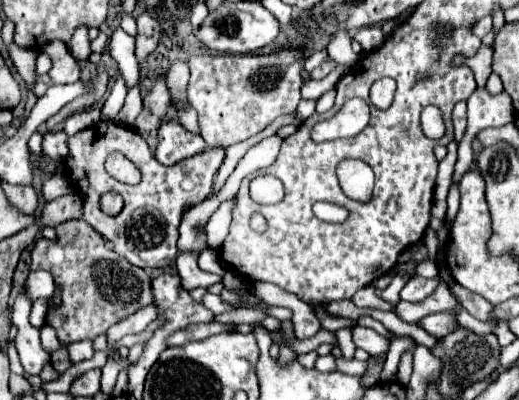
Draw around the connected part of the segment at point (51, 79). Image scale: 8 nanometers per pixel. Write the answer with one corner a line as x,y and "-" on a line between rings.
50,41
48,45
42,47
42,51
52,59
52,69
50,69
50,73
36,77
36,85
32,89
36,97
42,97
50,85
74,83
80,79
80,65
70,55
66,43

